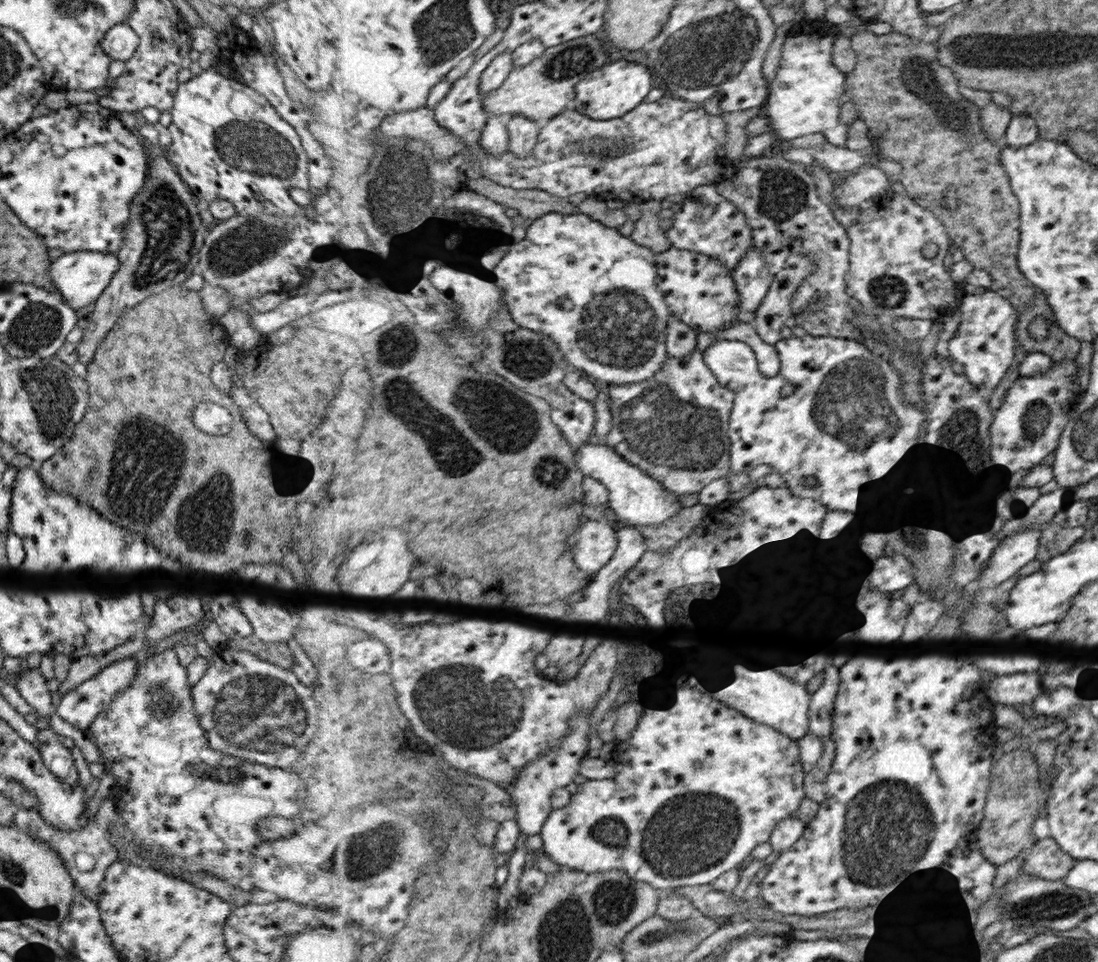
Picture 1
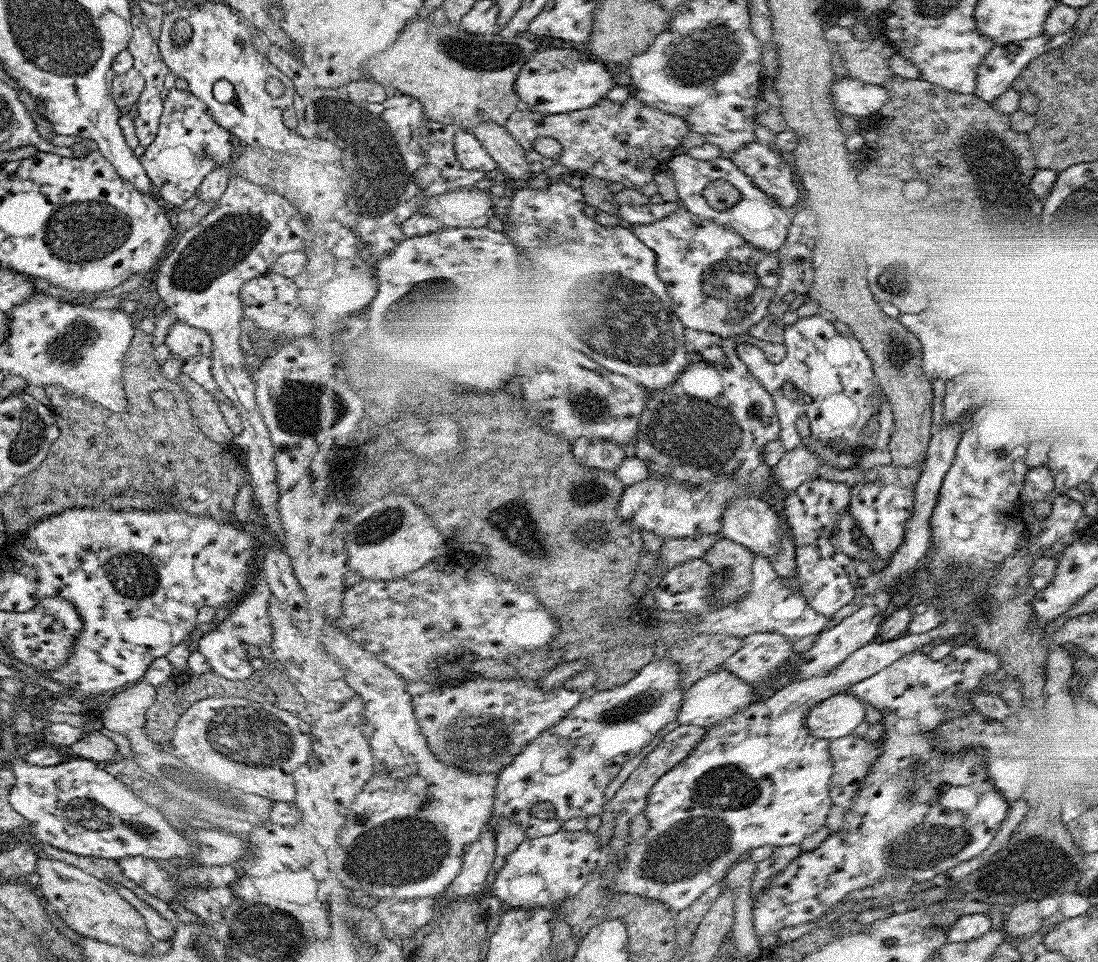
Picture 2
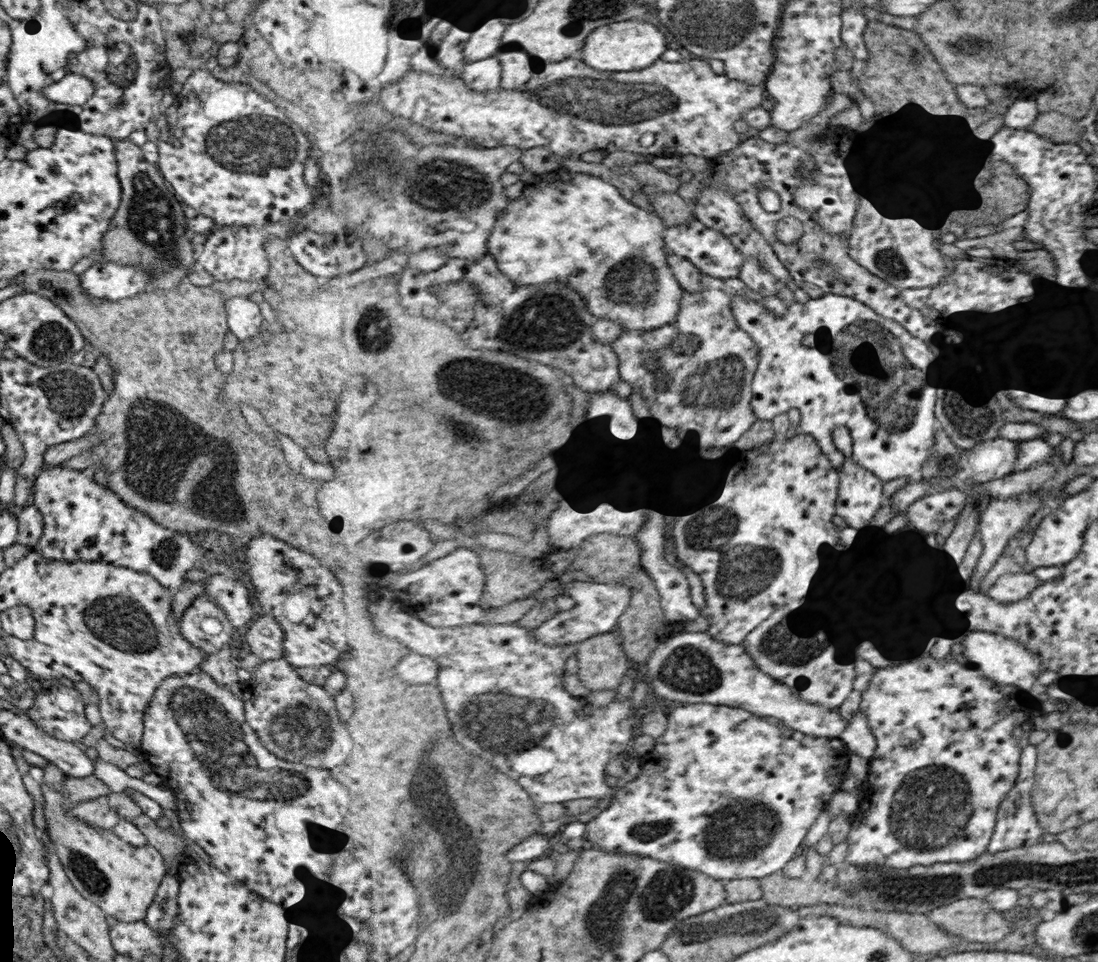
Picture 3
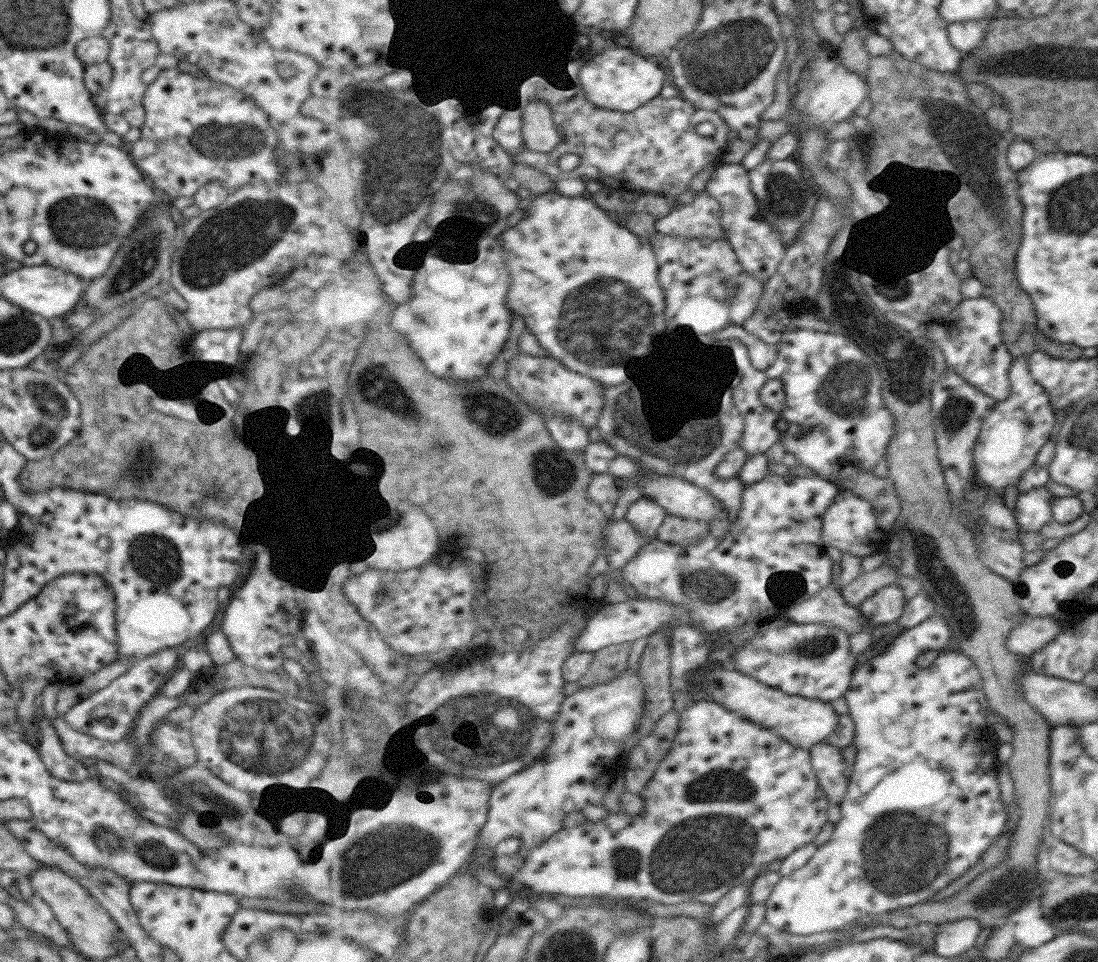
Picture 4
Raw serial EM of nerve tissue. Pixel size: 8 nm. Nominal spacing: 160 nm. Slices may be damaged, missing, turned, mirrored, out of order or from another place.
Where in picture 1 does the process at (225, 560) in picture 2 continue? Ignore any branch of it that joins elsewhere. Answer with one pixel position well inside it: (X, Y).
(65, 556)

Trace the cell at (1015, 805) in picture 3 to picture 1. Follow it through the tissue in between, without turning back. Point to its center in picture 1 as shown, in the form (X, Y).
(967, 867)

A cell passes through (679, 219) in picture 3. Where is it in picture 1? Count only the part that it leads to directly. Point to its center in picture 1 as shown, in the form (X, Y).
(648, 232)

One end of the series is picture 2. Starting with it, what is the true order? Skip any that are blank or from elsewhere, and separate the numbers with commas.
2, 4, 1, 3

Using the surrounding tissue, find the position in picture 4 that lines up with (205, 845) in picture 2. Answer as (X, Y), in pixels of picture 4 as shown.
(214, 865)

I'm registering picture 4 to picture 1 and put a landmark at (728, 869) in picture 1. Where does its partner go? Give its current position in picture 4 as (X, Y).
(741, 883)

